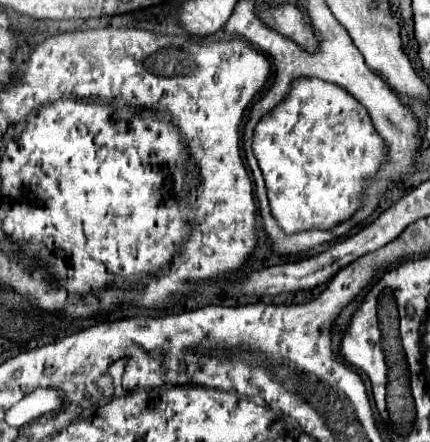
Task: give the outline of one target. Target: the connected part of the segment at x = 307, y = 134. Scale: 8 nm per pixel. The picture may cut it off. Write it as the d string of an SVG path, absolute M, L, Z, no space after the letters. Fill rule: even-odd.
M298 77L284 101L266 113L254 127L252 151L262 169L270 211L284 233L332 229L350 219L362 205L366 183L386 163L388 147L372 125L368 111L342 87L316 77Z

